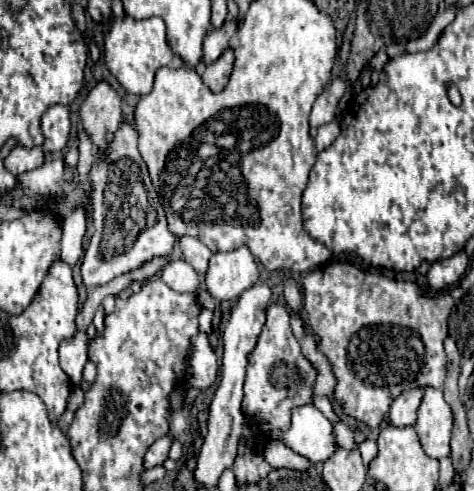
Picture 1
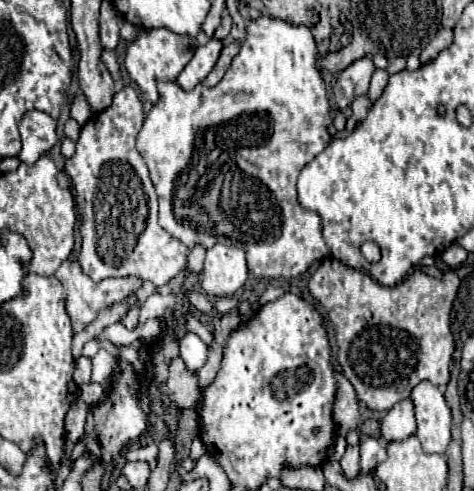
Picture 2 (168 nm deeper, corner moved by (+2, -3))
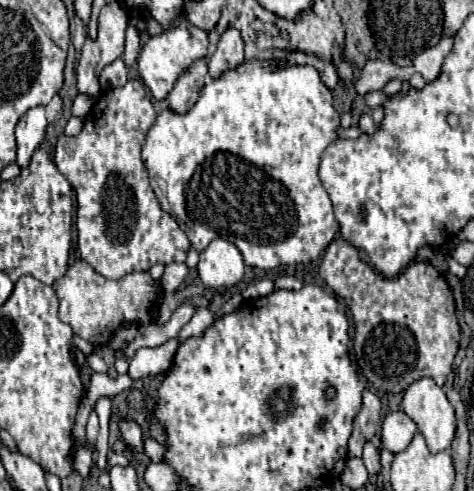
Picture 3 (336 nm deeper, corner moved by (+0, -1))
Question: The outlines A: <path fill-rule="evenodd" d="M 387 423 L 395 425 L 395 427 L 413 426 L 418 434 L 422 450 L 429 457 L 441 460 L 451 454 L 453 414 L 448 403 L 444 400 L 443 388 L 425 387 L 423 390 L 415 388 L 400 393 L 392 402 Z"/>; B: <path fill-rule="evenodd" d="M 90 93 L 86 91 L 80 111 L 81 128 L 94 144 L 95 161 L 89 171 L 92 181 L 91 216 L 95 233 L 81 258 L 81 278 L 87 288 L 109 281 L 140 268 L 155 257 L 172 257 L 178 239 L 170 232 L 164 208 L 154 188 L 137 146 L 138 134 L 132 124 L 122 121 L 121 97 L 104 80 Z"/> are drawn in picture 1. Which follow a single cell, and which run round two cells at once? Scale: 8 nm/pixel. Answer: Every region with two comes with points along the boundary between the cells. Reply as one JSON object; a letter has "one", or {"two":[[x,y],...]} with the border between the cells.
{"A":{"two":[[423,389],[423,396],[417,408],[416,420],[413,425]]},"B":{"two":[[122,121],[107,146],[103,150],[95,152]]}}

